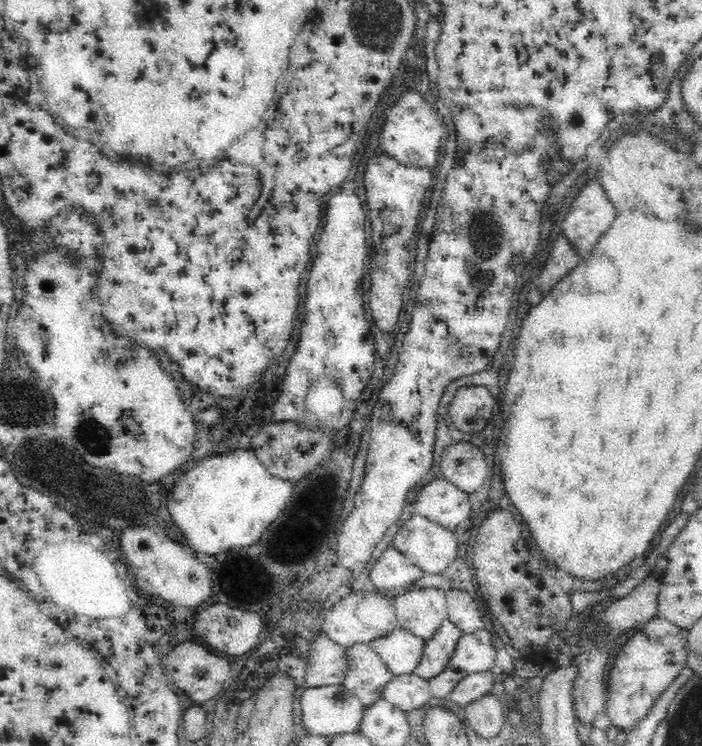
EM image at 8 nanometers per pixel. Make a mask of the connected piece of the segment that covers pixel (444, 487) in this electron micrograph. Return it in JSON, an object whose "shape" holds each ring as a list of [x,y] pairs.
{"shape":[[[440,474],[420,490],[415,500],[414,512],[420,513],[428,520],[453,530],[453,528],[456,528],[464,519],[472,516],[472,514],[470,514],[470,512],[472,512],[472,500],[471,494],[460,490],[458,486]]]}

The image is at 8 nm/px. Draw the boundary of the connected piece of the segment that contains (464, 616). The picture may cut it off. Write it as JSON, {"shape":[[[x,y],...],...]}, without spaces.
{"shape":[[[450,588],[445,592],[445,607],[449,619],[461,630],[462,633],[474,632],[484,627],[482,614],[478,612],[476,602],[470,598],[466,590]]]}

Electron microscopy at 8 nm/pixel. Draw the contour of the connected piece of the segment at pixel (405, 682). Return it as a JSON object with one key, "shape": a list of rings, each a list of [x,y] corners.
{"shape":[[[413,672],[410,674],[393,675],[383,686],[383,697],[406,712],[420,708],[433,696],[429,680]]]}

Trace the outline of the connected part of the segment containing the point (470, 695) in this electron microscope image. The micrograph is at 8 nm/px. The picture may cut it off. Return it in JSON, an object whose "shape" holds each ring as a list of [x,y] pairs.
{"shape":[[[492,669],[471,672],[456,683],[448,699],[462,707],[470,704],[475,698],[483,697],[491,692],[494,679]]]}

